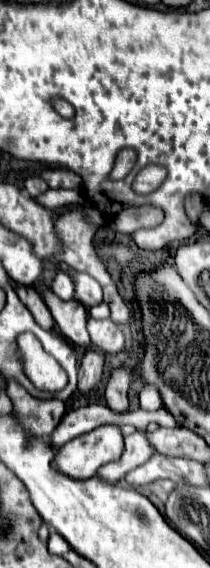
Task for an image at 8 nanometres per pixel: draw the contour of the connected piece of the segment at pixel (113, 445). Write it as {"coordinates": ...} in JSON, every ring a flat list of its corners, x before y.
{"coordinates":[[101,425,59,447,53,465,73,479,89,479,105,463,117,461,123,451,121,429,117,425]]}

